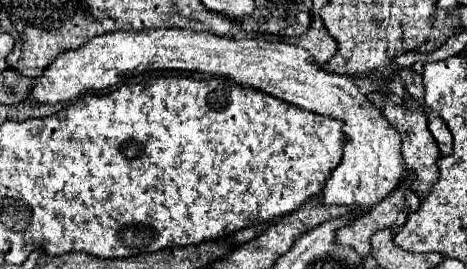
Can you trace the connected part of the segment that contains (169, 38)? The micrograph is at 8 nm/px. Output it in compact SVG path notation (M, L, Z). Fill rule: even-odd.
M177 28L109 32L91 38L77 50L61 52L45 72L35 78L27 100L33 104L69 102L85 92L105 90L119 84L125 76L135 76L147 70L197 70L213 76L223 74L243 86L259 88L299 108L343 120L343 132L349 140L343 146L341 164L331 172L331 180L327 180L323 188L323 204L347 204L367 210L383 200L403 176L399 134L383 118L383 112L361 94L355 80L323 70L311 60L307 50L283 42L267 42L259 38L237 40Z

